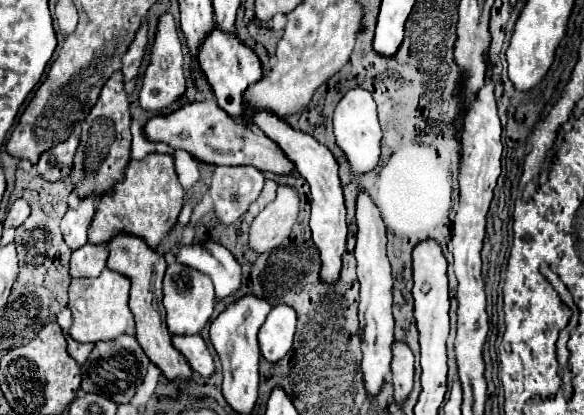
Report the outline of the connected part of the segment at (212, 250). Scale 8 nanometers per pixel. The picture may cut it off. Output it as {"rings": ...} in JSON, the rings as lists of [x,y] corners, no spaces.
{"rings":[[[201,242],[201,244],[181,244],[177,254],[177,262],[183,262],[199,272],[211,276],[215,284],[217,298],[225,298],[233,294],[241,284],[241,264],[239,260],[217,242]]]}

